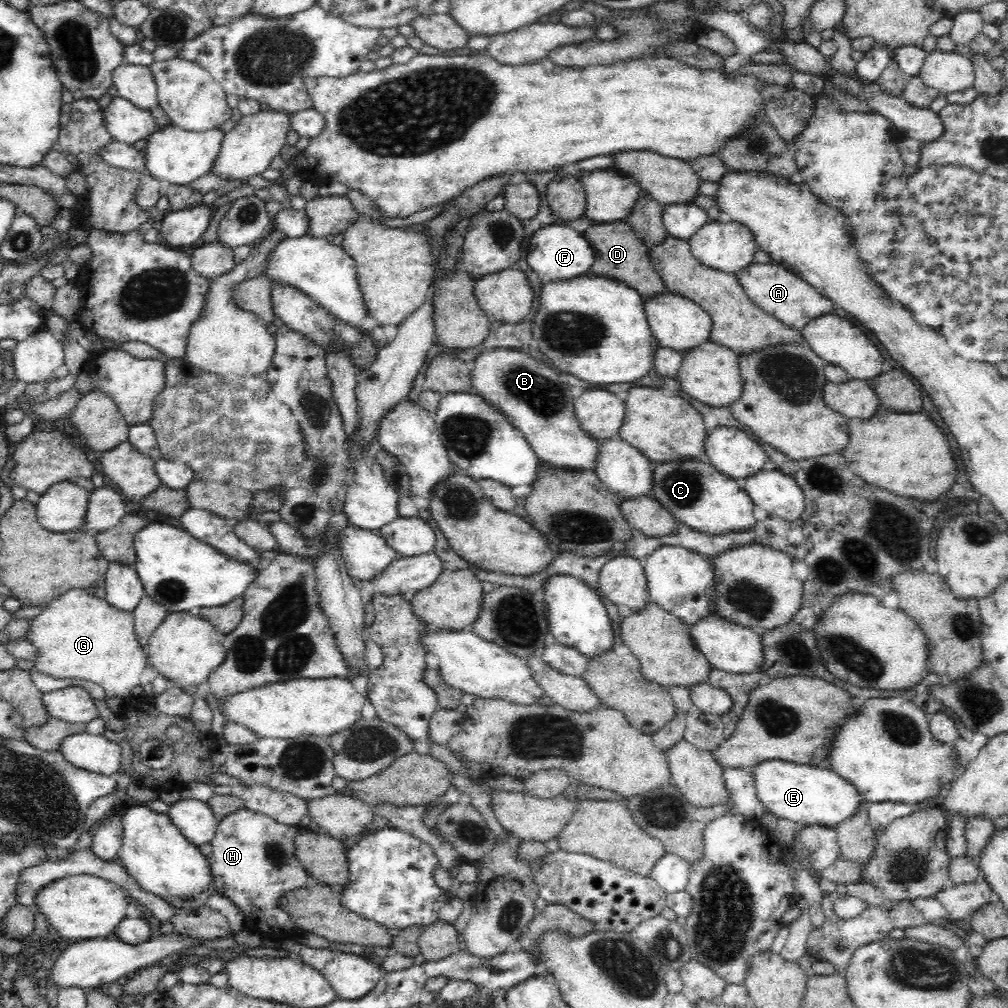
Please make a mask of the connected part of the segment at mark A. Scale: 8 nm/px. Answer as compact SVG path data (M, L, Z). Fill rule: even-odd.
M752 262L746 268L735 272L734 276L753 304L758 305L765 314L780 320L787 328L802 331L802 328L813 319L832 312L833 303L827 300L827 297L781 265L772 262L765 264Z

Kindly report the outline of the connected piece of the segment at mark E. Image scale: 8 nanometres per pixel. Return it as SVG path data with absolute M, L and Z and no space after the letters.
M762 760L756 767L750 770L756 788L758 801L778 819L784 819L796 823L799 827L810 827L819 825L820 827L834 827L852 817L864 802L855 786L849 784L844 777L832 769L813 767L808 764L796 764L783 760Z

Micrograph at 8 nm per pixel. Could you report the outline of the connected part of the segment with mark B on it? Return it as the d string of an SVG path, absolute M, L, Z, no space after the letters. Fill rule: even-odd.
M496 348L474 356L471 392L496 407L512 426L518 429L540 463L550 463L572 471L595 468L601 442L580 429L574 416L574 396L568 384L558 380L545 359L536 359L525 352Z

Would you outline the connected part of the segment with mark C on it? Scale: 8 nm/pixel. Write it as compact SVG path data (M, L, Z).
M696 460L656 462L651 464L650 494L672 513L678 523L686 524L704 534L727 534L748 531L754 526L752 501L741 482L718 472L710 463Z

